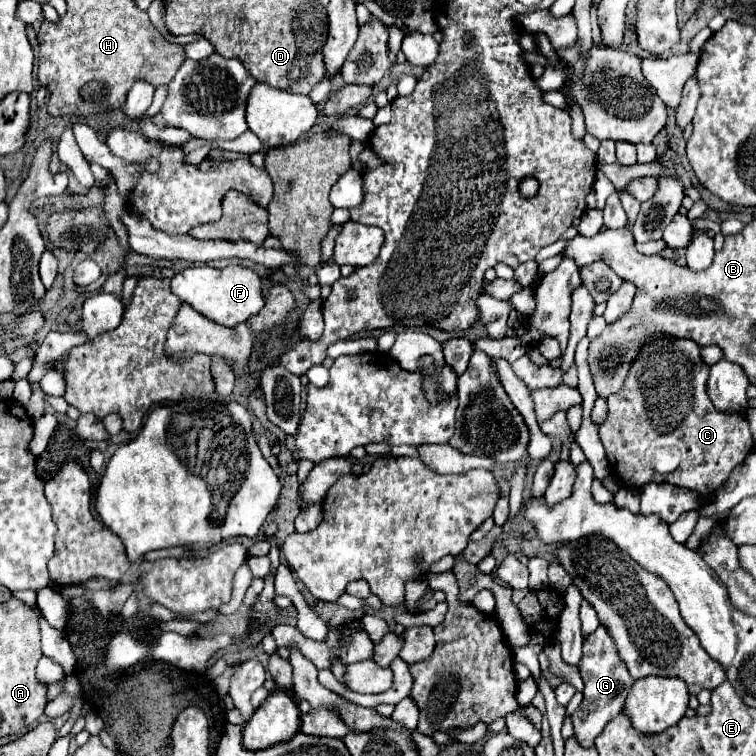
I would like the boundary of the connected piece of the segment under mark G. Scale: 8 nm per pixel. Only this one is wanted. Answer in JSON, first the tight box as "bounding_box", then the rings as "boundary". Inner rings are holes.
{"bounding_box":[573,626,633,748],"boundary":[[[599,626],[585,642],[583,642],[583,658],[579,662],[579,672],[585,682],[585,692],[583,692],[583,702],[581,706],[573,712],[573,728],[575,728],[575,738],[581,746],[591,748],[595,738],[603,732],[603,728],[623,710],[623,702],[631,690],[633,678],[627,672],[627,666],[621,662],[617,648],[613,640],[607,634],[605,626]]]}

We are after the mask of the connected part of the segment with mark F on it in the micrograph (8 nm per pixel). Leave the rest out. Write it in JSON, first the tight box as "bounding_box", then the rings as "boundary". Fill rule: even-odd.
{"bounding_box":[171,266,265,328],"boundary":[[[209,266],[185,268],[171,280],[171,290],[179,300],[191,304],[205,318],[229,328],[247,322],[247,318],[259,314],[259,310],[265,306],[261,276],[243,266],[227,266],[223,270]]]}

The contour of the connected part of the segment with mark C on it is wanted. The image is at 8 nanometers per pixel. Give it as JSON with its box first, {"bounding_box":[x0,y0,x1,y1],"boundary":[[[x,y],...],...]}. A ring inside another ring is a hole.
{"bounding_box":[599,338,753,500],"boundary":[[[663,338],[661,342],[645,346],[631,366],[625,388],[619,394],[611,394],[607,398],[609,416],[599,426],[599,436],[613,470],[627,486],[641,488],[647,482],[669,482],[673,486],[693,490],[703,500],[707,500],[719,486],[725,484],[731,470],[745,460],[747,446],[749,452],[753,450],[753,438],[745,416],[725,414],[711,406],[711,400],[707,398],[709,366],[701,360],[699,350],[701,348],[695,342],[677,338]],[[655,460],[677,460],[679,466],[671,472],[659,472],[655,468]]]}

